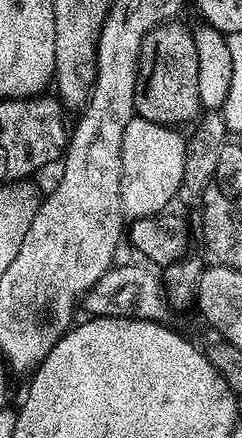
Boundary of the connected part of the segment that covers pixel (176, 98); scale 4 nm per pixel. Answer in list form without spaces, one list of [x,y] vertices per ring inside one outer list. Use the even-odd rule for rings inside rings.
[[[179,21],[158,23],[144,37],[138,54],[138,76],[134,110],[137,118],[167,125],[179,125],[200,112],[197,95],[197,51],[194,31]]]

